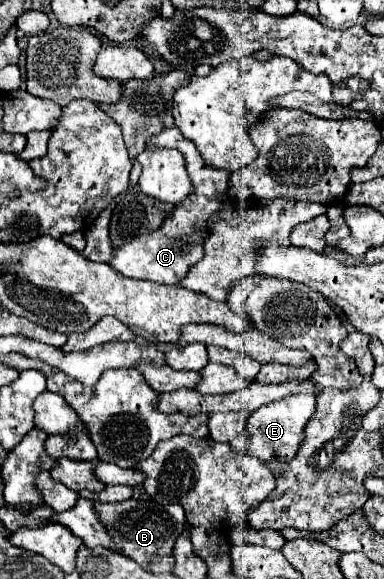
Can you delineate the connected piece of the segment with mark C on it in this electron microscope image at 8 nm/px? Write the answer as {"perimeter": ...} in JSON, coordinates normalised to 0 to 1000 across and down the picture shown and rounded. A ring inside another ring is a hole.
{"perimeter":[[[440,219],[435,226],[419,226],[414,233],[393,237],[380,245],[383,254],[466,257],[482,271],[482,292],[497,306],[503,330],[487,344],[477,344],[477,351],[466,351],[466,358],[451,358],[451,364],[424,378],[414,399],[362,406],[331,423],[310,427],[299,434],[289,461],[320,472],[326,478],[383,482],[430,492],[466,492],[471,482],[487,475],[487,468],[529,444],[529,406],[539,402],[539,385],[549,385],[549,378],[560,378],[560,371],[581,358],[581,340],[596,323],[596,299],[581,292],[539,288],[513,254],[461,219]]]}

